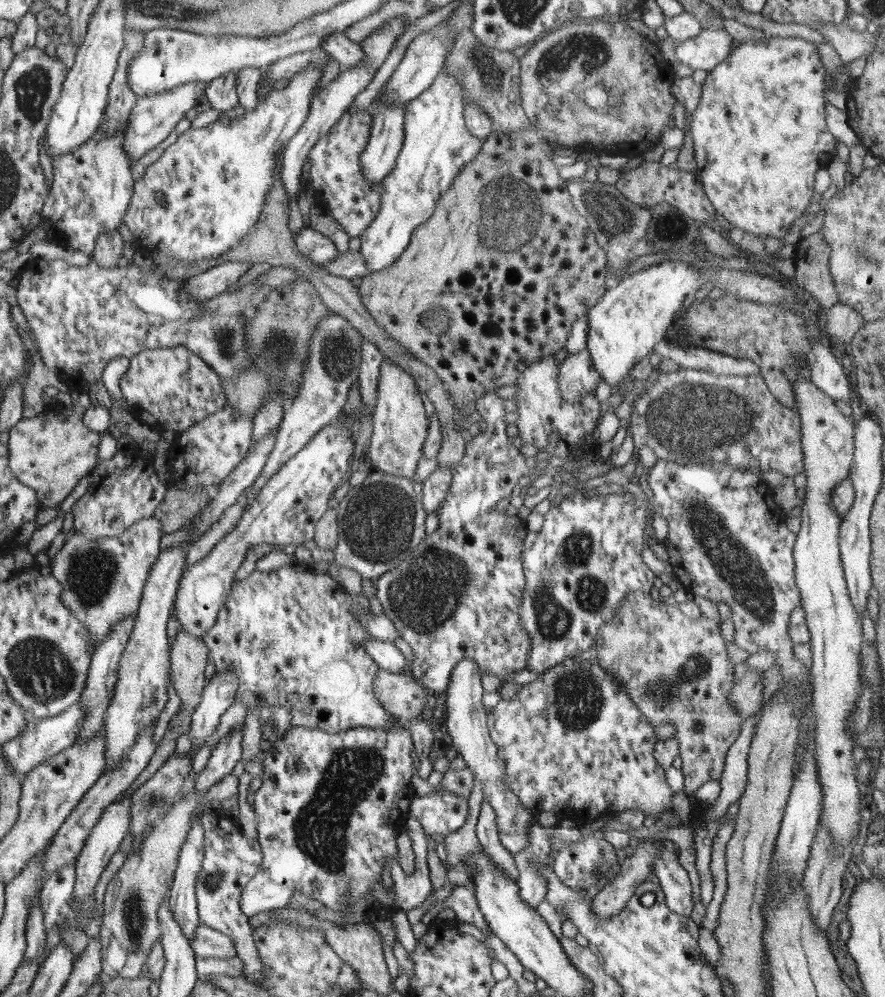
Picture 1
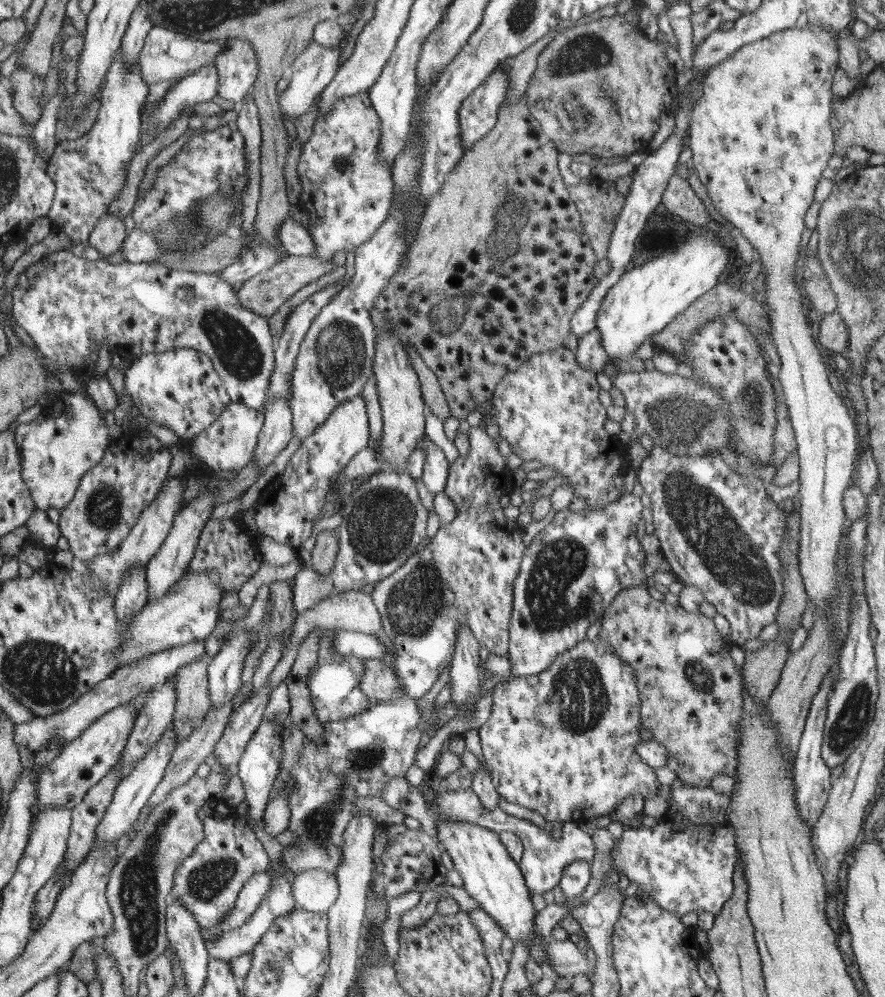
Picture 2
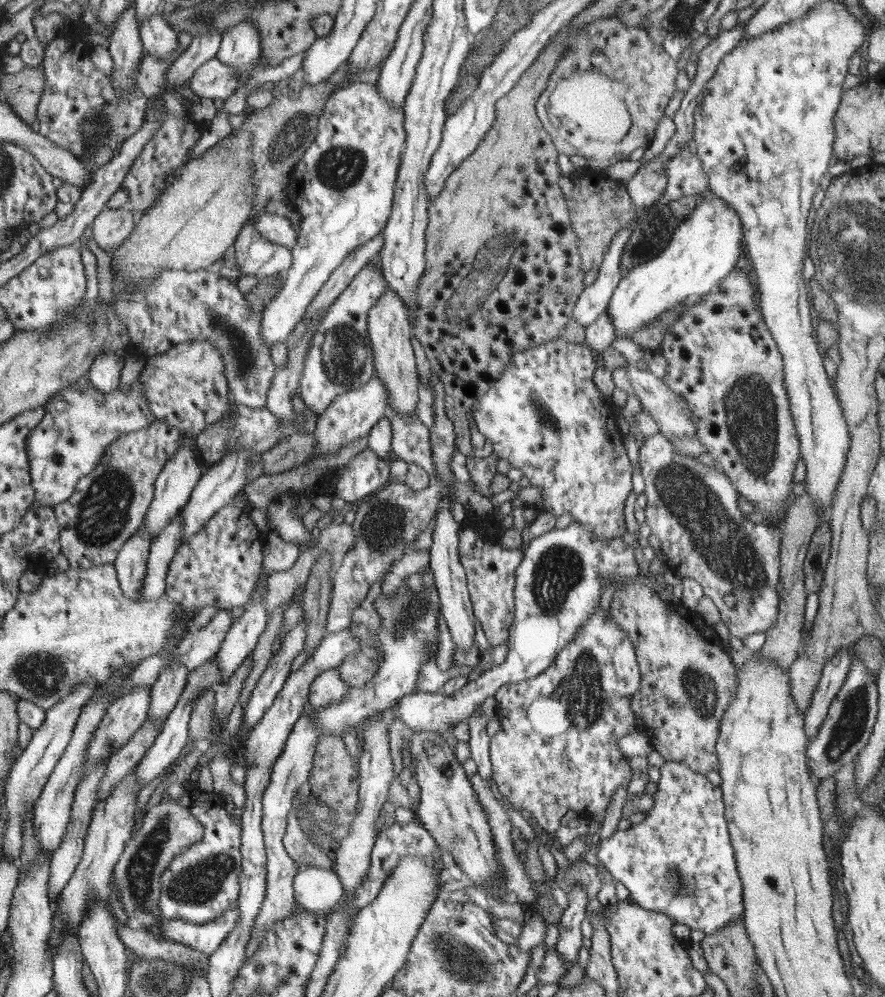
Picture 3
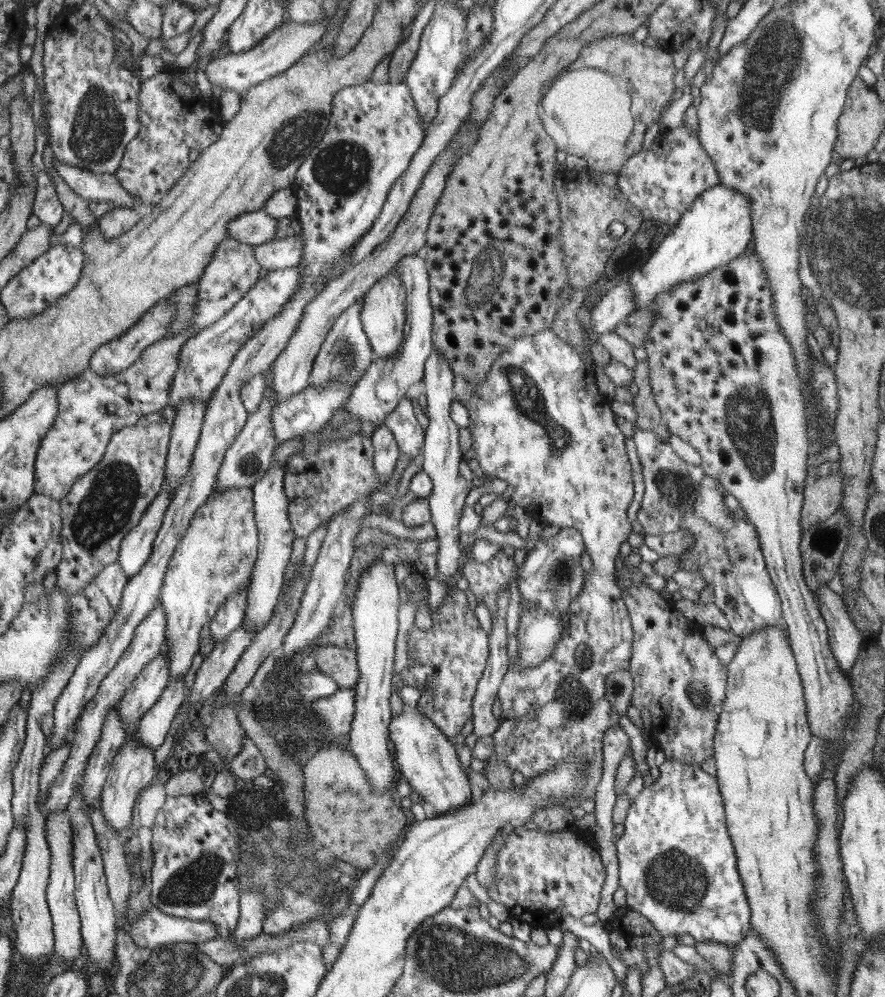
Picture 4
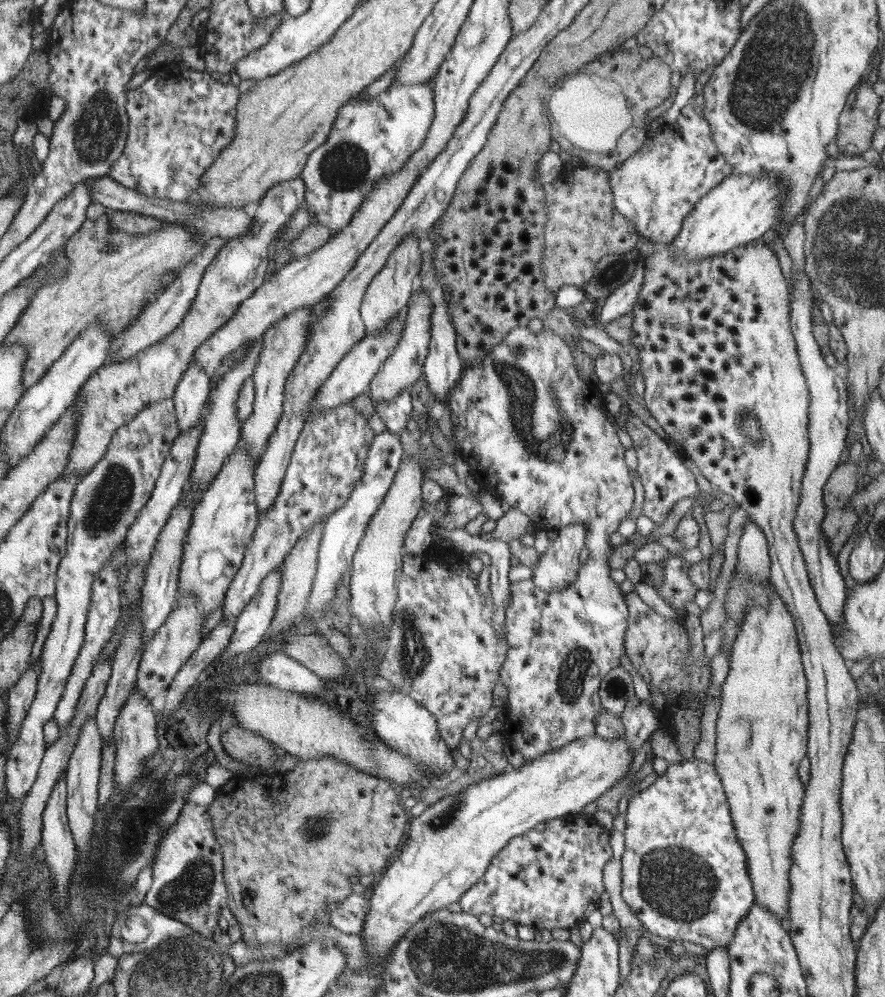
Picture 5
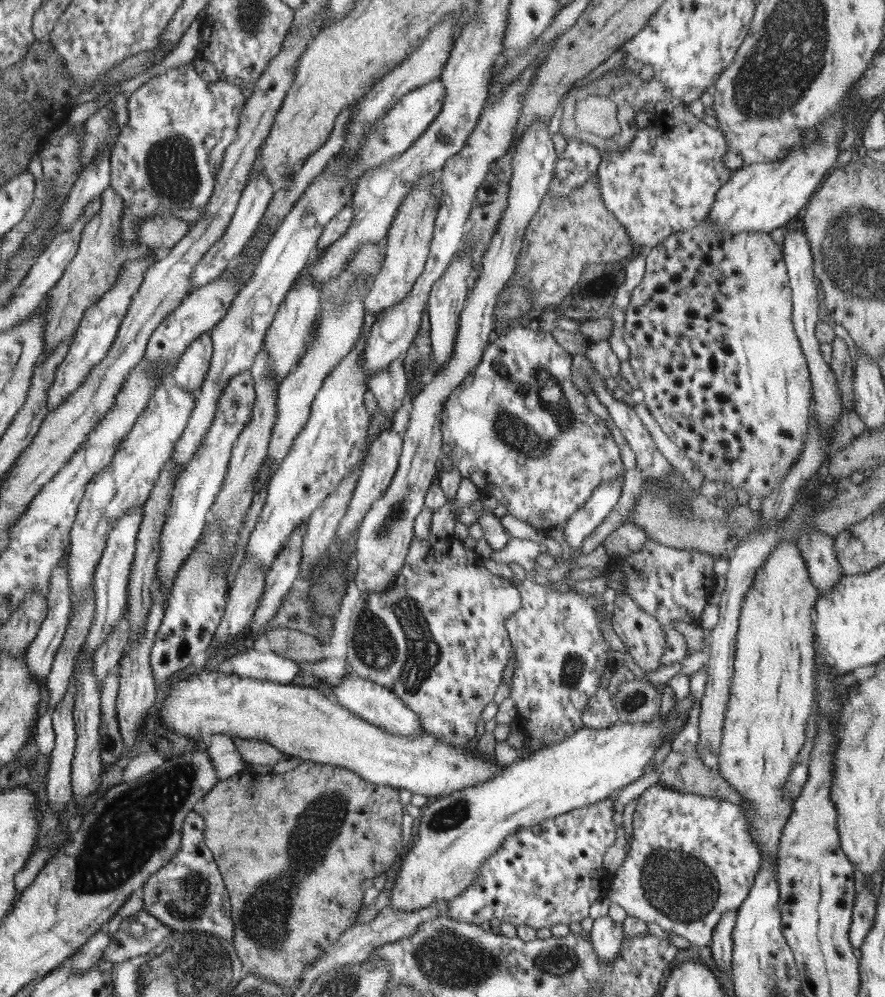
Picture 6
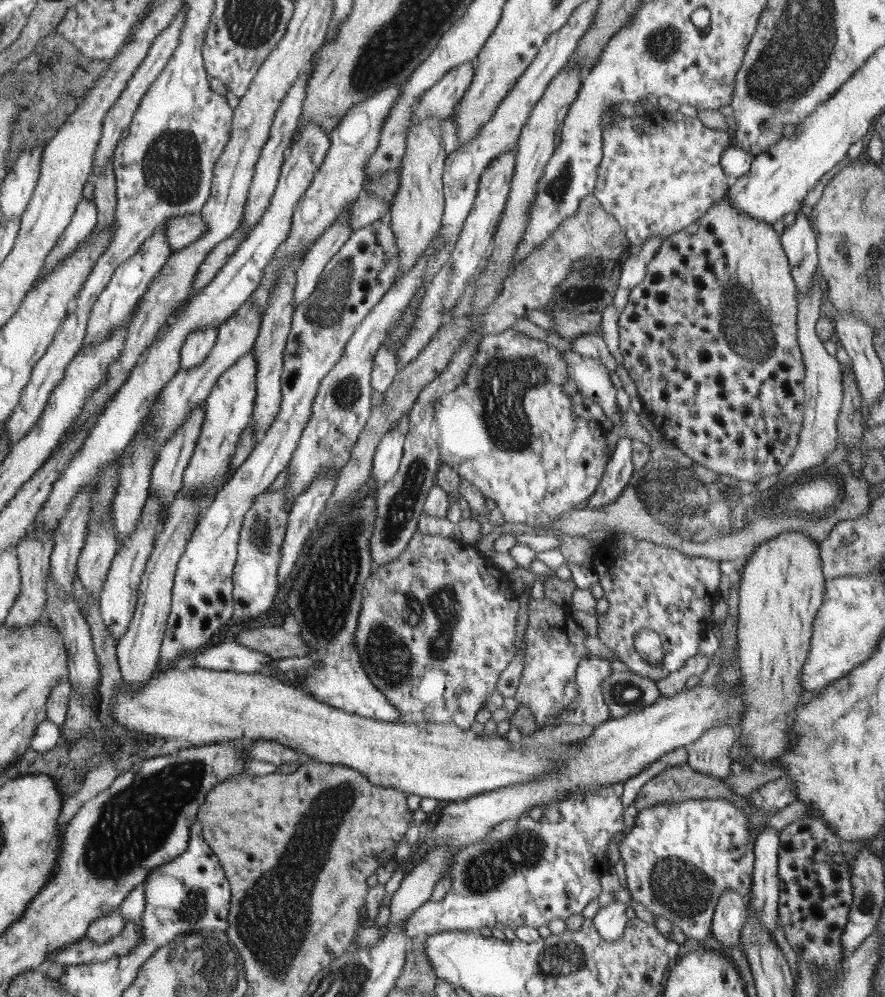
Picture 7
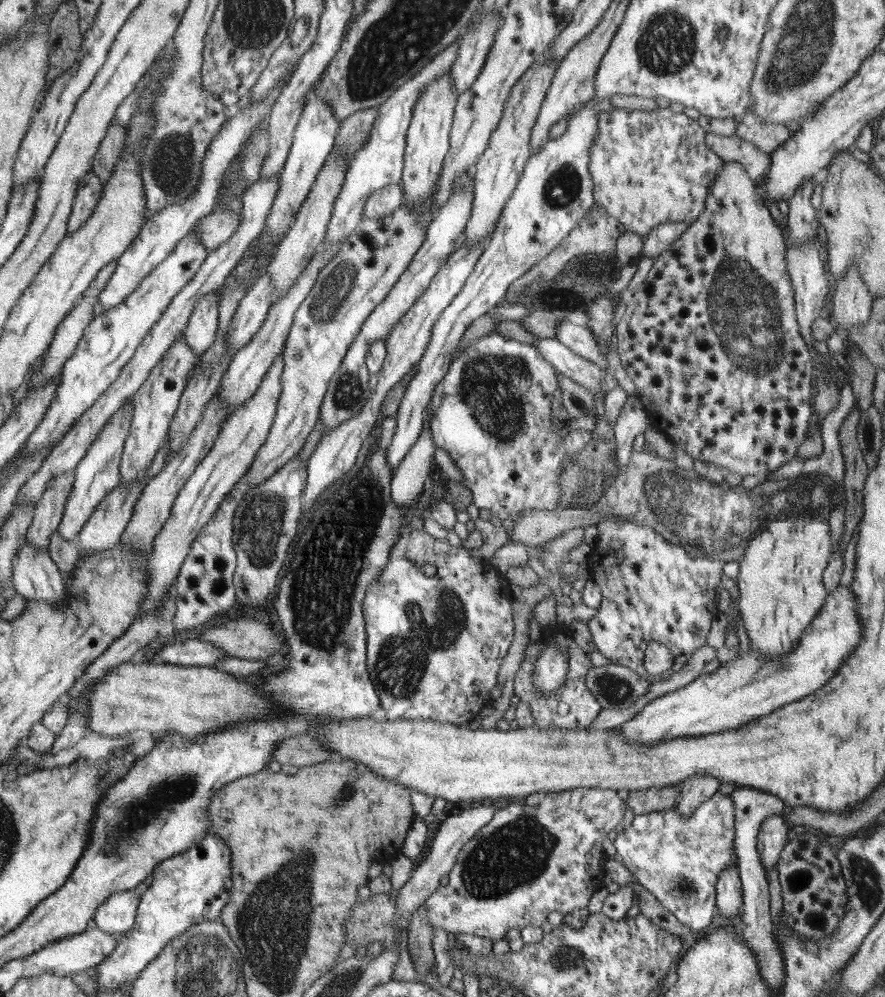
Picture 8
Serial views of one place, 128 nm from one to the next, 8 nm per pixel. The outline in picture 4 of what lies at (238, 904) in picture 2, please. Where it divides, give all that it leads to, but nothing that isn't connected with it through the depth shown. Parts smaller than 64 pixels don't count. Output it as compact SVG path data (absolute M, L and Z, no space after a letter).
M152 906L150 911L140 915L138 919L130 924L133 929L130 930L131 937L140 942L140 947L148 949L159 949L167 944L183 944L184 942L192 942L193 944L201 944L206 941L214 940L219 936L217 926L211 922L191 921L183 918L176 918L164 914L161 910Z

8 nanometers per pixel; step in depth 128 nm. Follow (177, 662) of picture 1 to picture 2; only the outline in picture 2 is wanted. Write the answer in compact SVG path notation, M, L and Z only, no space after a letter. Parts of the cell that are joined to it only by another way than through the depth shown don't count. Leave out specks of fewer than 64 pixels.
M206 658L194 659L182 665L174 674L176 688L176 712L171 728L179 743L190 737L206 720L212 707L210 684L207 682Z

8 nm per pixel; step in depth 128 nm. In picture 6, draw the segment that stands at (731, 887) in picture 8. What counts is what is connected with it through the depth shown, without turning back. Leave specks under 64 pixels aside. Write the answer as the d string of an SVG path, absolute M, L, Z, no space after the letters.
M727 910L713 933L710 948L716 970L729 970L733 955L732 929L737 917L736 910Z

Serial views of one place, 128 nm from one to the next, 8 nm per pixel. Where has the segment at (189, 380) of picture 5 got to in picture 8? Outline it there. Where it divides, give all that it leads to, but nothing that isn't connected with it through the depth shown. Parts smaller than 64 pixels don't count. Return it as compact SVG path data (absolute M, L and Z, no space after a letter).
M213 290L195 305L183 337L196 357L200 358L215 343L218 331L219 301L217 290Z

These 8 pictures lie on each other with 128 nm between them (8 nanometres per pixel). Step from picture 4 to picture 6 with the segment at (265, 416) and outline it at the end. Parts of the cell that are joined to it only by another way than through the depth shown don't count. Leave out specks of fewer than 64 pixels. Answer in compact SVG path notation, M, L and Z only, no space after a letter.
M299 274L296 278L296 285L287 292L287 296L279 306L278 312L275 314L274 320L267 328L266 336L263 338L263 349L267 350L268 357L272 359L271 368L273 371L271 378L275 382L282 382L286 376L296 367L296 363L300 362L300 358L306 352L307 338L309 332L313 328L313 322L321 309L322 294L313 285L313 282L307 278L307 274Z

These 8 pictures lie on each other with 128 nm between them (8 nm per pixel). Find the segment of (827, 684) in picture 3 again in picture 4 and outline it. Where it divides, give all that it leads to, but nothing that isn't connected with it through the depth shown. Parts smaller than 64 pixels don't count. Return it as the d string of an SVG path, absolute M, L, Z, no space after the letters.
M828 583L820 585L816 594L820 602L821 616L828 628L830 650L835 656L841 671L848 674L849 677L864 639L860 636L860 632L850 618L842 596L830 590Z

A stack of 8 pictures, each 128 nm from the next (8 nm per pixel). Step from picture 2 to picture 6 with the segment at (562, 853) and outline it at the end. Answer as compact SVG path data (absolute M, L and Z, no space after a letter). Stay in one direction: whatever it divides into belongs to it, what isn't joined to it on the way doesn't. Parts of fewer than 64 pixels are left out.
M656 783L647 788L637 801L638 804L633 814L630 851L627 852L624 861L614 873L615 877L612 880L613 883L607 897L609 897L612 903L615 902L622 906L627 916L640 918L640 920L644 920L644 922L648 924L654 922L654 924L658 924L664 931L671 930L674 934L689 940L692 947L709 946L713 940L713 933L717 926L719 926L719 922L721 918L724 917L725 912L727 912L727 910L737 911L740 908L743 902L747 900L755 884L757 874L759 874L761 861L764 858L755 843L754 837L752 837L752 830L750 829L751 822L749 822L749 818L744 814L744 810L741 809L741 806L728 799L721 799L710 795L685 793L684 791L677 791L672 787L667 787L660 783Z

